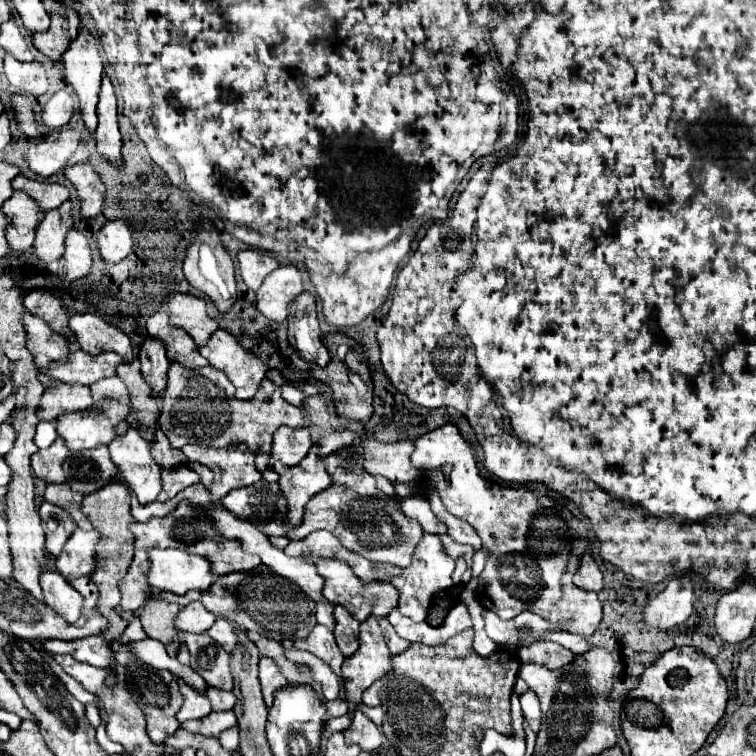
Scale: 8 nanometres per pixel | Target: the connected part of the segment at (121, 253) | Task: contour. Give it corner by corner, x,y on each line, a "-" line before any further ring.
122,219
106,221
100,227
100,231
96,233
96,245
98,245
98,253
104,261
118,263
124,257
128,257
128,253
134,247
132,229

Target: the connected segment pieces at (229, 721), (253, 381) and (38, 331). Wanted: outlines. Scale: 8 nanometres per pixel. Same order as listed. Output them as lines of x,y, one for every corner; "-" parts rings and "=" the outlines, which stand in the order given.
214,711
204,719
186,721
180,727
188,729
190,733
200,733
204,737
218,737
224,729
230,729
234,725
236,725
236,715
232,711
=
222,329
212,333
208,345
200,347
200,355
206,357
214,369
226,373
236,387
238,399
252,399
266,377
266,365
252,353
244,353
238,341
=
24,313
24,331
28,337
28,351
34,355
34,363
38,367
50,365
52,361
60,361
68,357
68,353
74,349
74,345
70,345
66,337
52,333
52,329
44,325
44,321
32,317
30,313

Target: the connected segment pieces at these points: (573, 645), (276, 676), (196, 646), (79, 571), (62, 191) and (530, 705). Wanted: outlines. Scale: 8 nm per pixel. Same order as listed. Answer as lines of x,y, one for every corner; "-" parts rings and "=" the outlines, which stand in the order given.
556,631
556,633
548,633
546,637
542,637
544,641
554,641
566,649
570,649
574,655
582,655
590,649
590,643
586,641
586,637
580,635
572,635
572,633
564,633
564,631
=
260,657
260,685
262,685
262,695
264,695
266,707
272,705
274,693
278,689
286,687
284,677
280,675
278,667
274,665
274,661
270,657
=
182,633
182,641
190,651
190,667
206,679
210,687
230,691
232,675
230,675
230,653
220,649
216,641
212,641
206,633
192,635
=
76,529
72,533
72,537
64,543
62,553
56,557
56,569
66,579
90,575
96,565
94,547
96,547
98,539
100,539
100,535
96,529
92,529
92,531
=
18,175
12,181
12,189
14,191
22,191
28,197
32,197
44,213
50,211
50,209
56,209
58,205
62,205
68,199
68,195
70,195
68,189
64,185
60,185
60,183
34,181
34,179
28,179
24,175
=
526,691
526,693
520,697
520,703
522,703
524,719
528,721
528,725
532,727
532,731
538,731
538,729
540,729
542,711
540,711
540,703
538,703
534,691

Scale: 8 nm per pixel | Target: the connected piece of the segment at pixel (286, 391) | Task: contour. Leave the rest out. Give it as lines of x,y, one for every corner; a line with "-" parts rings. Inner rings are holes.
284,385
284,387
282,387
282,397
284,397
288,403
292,403
292,405
302,407
302,401
304,401
304,393
302,393
302,389
292,387
292,385

